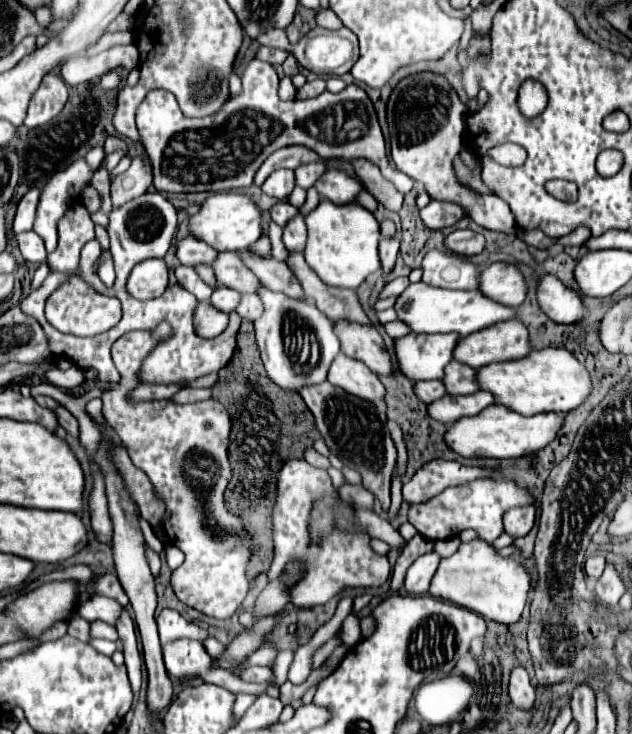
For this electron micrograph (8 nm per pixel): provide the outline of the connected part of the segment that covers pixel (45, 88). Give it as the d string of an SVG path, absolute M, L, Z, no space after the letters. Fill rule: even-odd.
M50 72L38 92L32 96L30 106L28 106L28 116L24 120L26 126L42 126L48 120L52 120L66 104L68 100L68 88L66 82L62 80L60 74Z

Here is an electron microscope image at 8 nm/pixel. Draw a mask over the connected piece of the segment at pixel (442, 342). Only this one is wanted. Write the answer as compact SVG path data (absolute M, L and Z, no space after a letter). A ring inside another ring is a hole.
M406 334L394 340L400 372L412 380L442 380L444 366L452 360L458 334Z

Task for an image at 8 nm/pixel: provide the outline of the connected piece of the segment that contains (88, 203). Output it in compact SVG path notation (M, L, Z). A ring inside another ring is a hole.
M88 184L88 186L82 190L82 202L84 202L86 210L88 210L90 216L92 216L92 214L96 214L96 212L100 210L100 206L102 206L102 196L100 196L100 192L98 192L92 184Z

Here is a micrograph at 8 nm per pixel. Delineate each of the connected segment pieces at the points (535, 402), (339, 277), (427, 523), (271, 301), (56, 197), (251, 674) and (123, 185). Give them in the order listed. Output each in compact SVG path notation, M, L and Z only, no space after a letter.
M566 348L532 350L526 358L514 362L496 362L476 372L480 390L488 390L494 400L524 416L540 412L568 412L578 408L590 394L592 382L588 370Z
M322 200L308 216L308 242L304 248L306 264L326 282L328 286L340 288L358 288L368 274L380 268L378 258L378 242L380 242L380 226L372 212L362 208L356 202L350 204L332 204L330 200Z
M482 478L456 488L442 490L436 498L430 498L422 504L408 506L408 522L428 540L446 540L458 536L462 530L472 528L480 534L482 540L492 542L504 533L503 516L510 508L526 506L534 502L532 496L522 490L516 480L510 478Z
M260 290L260 300L264 302L264 314L258 322L254 322L254 328L270 380L290 392L322 384L332 360L340 352L340 342L332 330L332 322L308 300L294 300L270 290Z
M78 158L64 170L56 172L42 188L34 220L34 232L44 240L48 252L54 252L58 242L56 220L62 218L62 212L66 212L66 208L74 204L76 196L80 194L84 184L90 182L92 174L94 170L88 166L86 158Z
M248 666L240 672L240 680L244 682L266 682L268 678L272 678L272 670L264 666Z
M138 154L132 158L132 164L124 174L118 174L112 178L112 184L110 184L112 206L118 208L118 206L138 198L150 186L152 186L152 170L146 164L144 156Z

